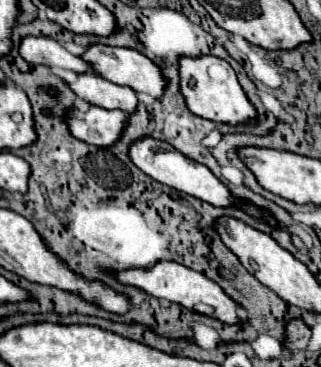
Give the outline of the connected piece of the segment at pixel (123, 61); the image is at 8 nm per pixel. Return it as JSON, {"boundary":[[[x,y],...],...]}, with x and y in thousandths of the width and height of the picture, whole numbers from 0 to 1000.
{"boundary":[[[293,120],[268,136],[268,147],[255,147],[255,158],[274,163],[318,213],[480,267],[498,267],[523,234],[498,180],[411,131]]]}

